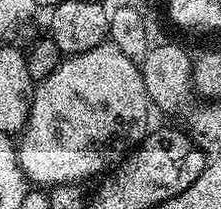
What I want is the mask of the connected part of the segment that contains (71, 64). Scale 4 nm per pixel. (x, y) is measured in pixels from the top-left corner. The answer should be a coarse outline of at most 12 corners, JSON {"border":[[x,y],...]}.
{"border":[[110,40],[32,91],[25,178],[107,175],[148,133],[138,63]]}

